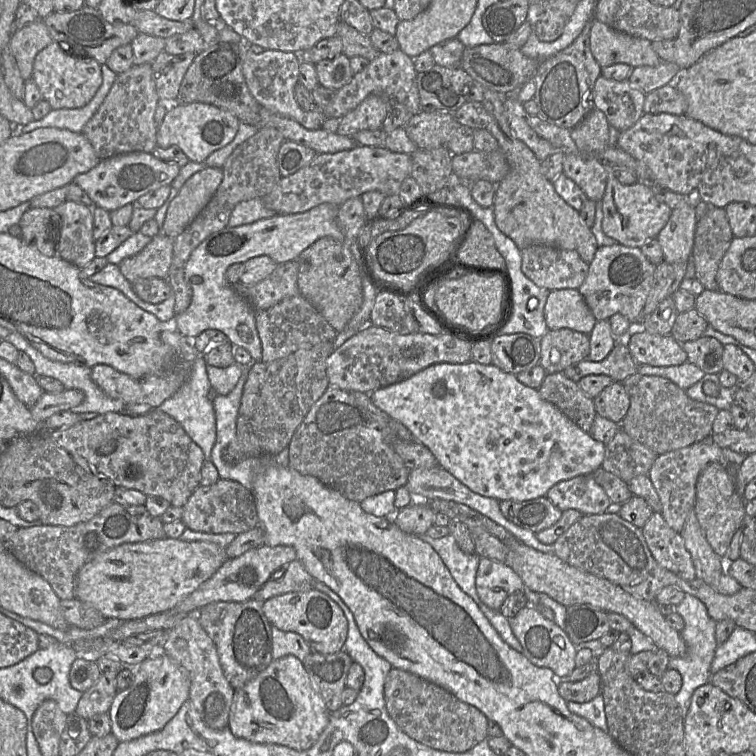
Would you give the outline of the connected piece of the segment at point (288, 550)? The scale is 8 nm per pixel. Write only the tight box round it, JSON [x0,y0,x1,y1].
[166,546,296,615]

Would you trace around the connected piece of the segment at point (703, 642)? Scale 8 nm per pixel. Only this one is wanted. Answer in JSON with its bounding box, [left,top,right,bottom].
[668,594,718,718]

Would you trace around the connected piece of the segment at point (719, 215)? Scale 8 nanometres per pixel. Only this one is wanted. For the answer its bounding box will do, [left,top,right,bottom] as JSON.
[691,207,734,290]

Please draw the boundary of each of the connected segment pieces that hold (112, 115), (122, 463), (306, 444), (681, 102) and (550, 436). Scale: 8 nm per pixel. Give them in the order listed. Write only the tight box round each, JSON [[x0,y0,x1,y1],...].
[[81,63,160,160],[48,408,205,507],[287,386,411,503],[643,83,687,115],[369,361,606,501]]

